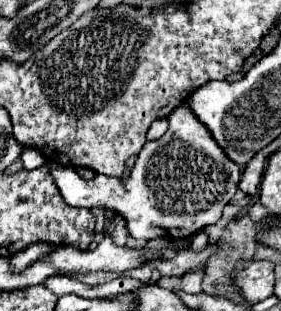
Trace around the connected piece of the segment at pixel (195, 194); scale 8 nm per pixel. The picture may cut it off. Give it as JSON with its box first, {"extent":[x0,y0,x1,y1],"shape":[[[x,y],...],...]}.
{"extent":[52,103,240,241],"shape":[[[182,103],[174,109],[168,121],[170,127],[160,139],[144,143],[128,179],[124,181],[106,175],[96,175],[96,179],[84,181],[72,167],[52,167],[52,177],[64,201],[72,207],[114,209],[124,217],[128,233],[138,241],[186,239],[216,223],[224,205],[230,203],[238,189],[240,167],[224,155],[208,129],[192,115],[188,105]]]}

